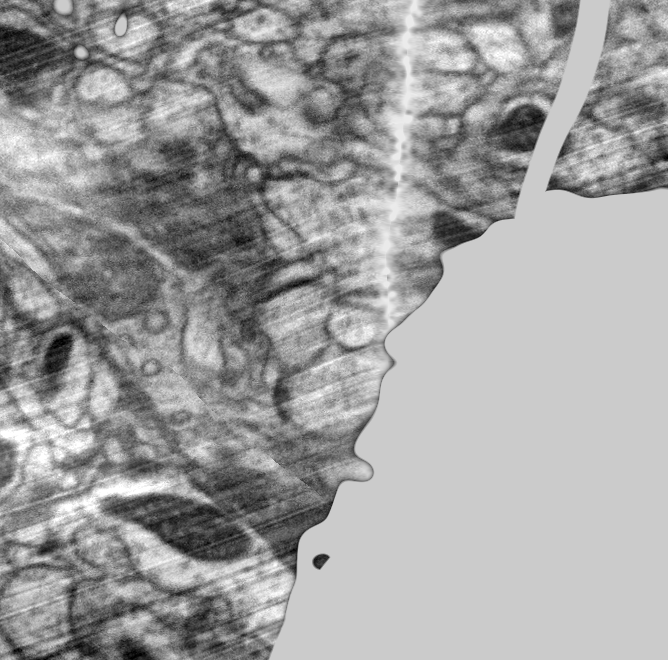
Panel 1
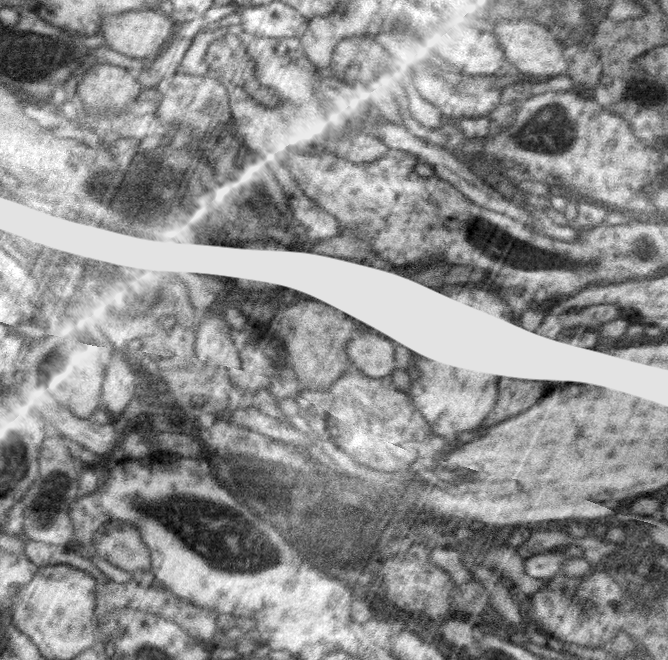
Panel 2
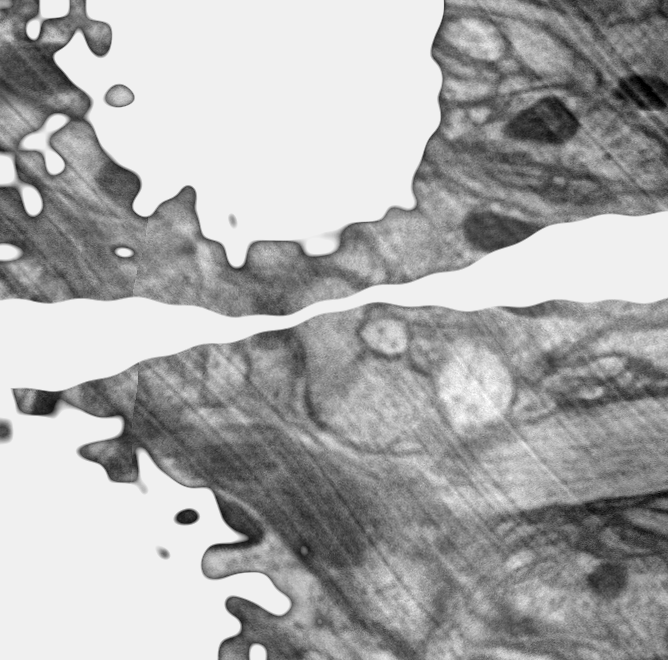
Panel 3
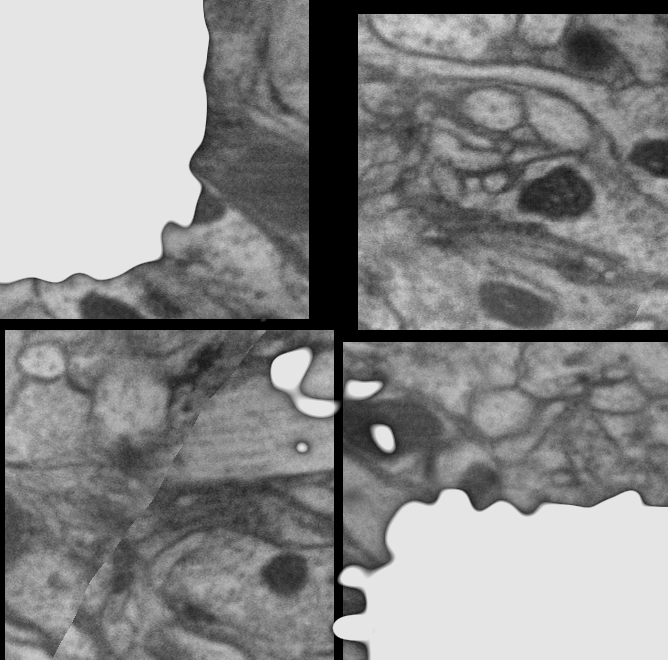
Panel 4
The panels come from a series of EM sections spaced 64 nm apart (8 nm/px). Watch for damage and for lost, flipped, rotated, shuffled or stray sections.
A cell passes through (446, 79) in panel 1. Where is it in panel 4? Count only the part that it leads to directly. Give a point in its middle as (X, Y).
(442, 148)

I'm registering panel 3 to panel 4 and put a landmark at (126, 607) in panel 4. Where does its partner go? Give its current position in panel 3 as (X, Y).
(449, 638)

